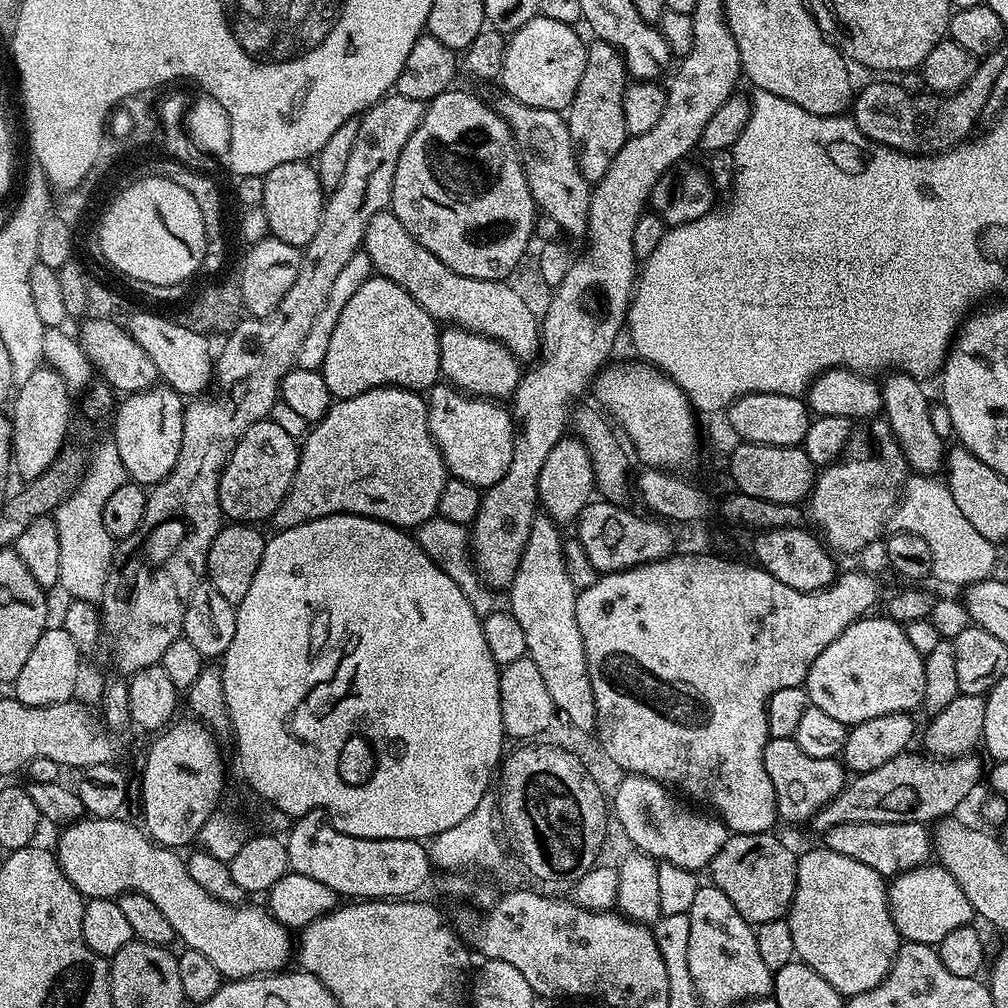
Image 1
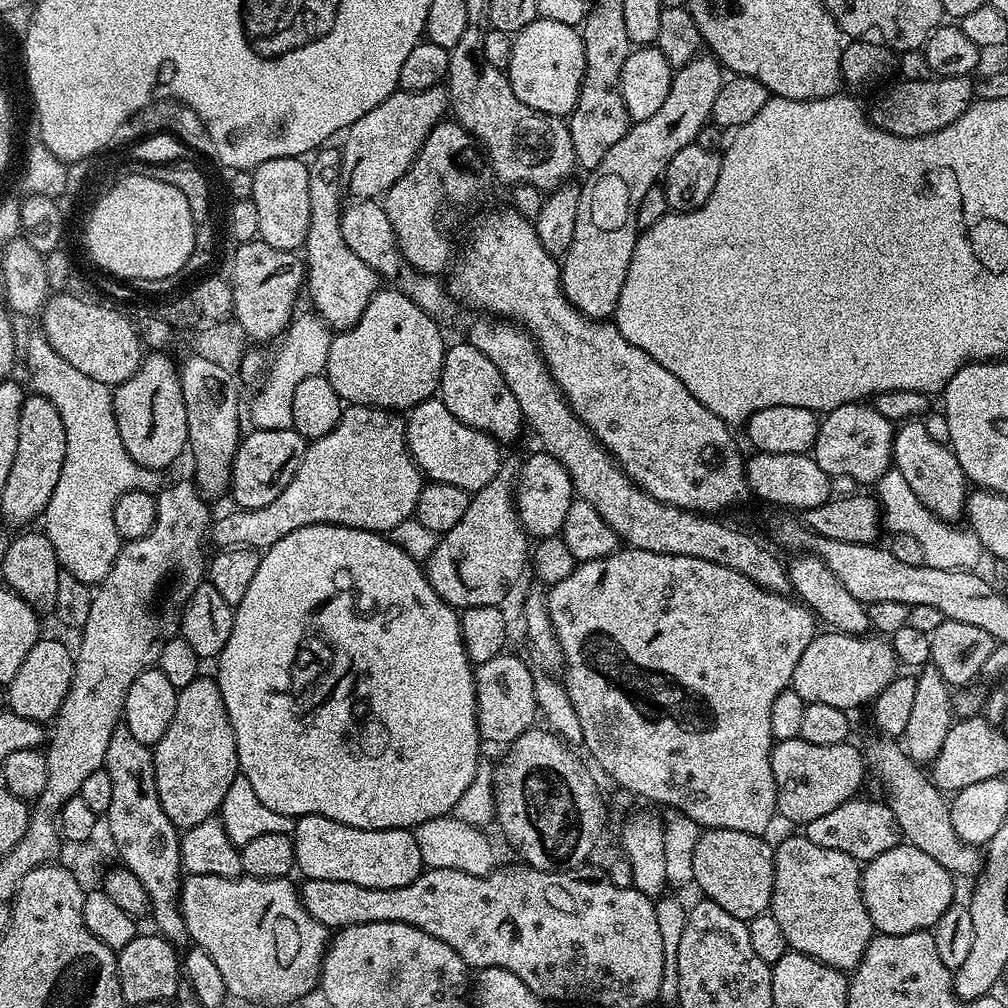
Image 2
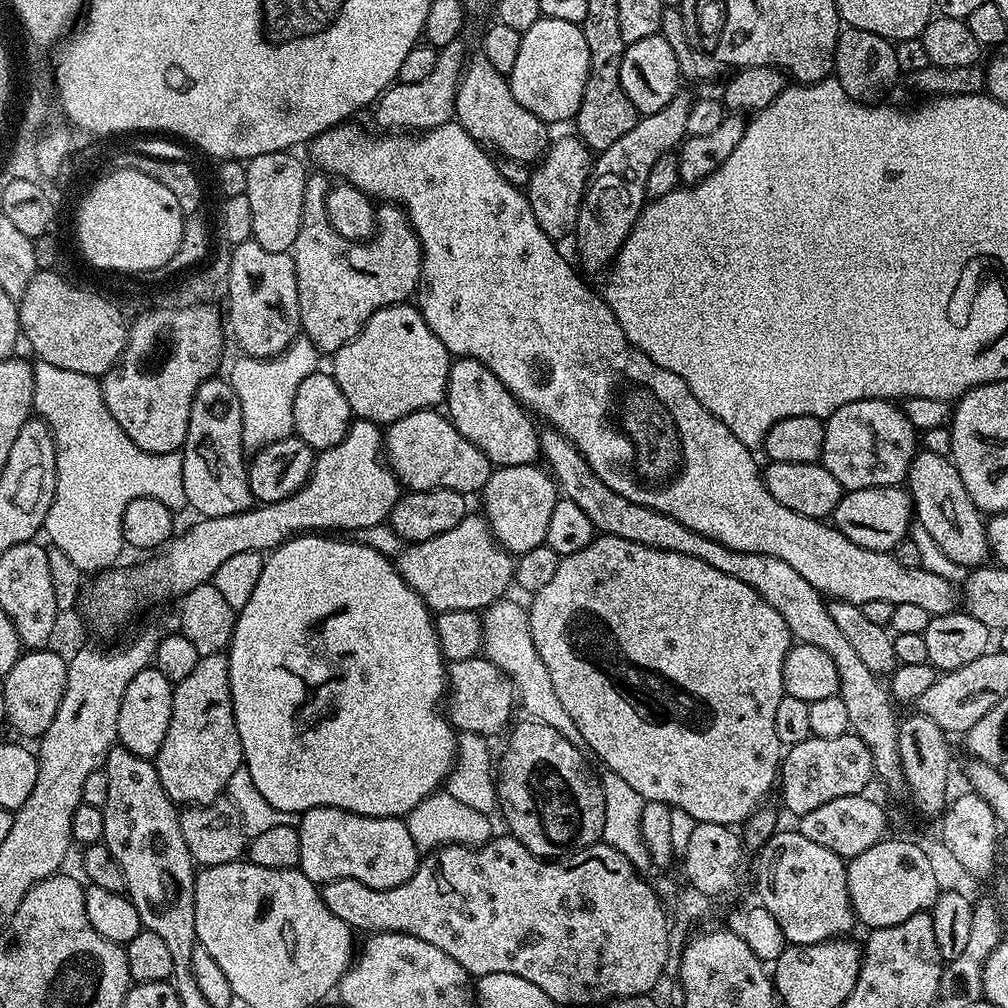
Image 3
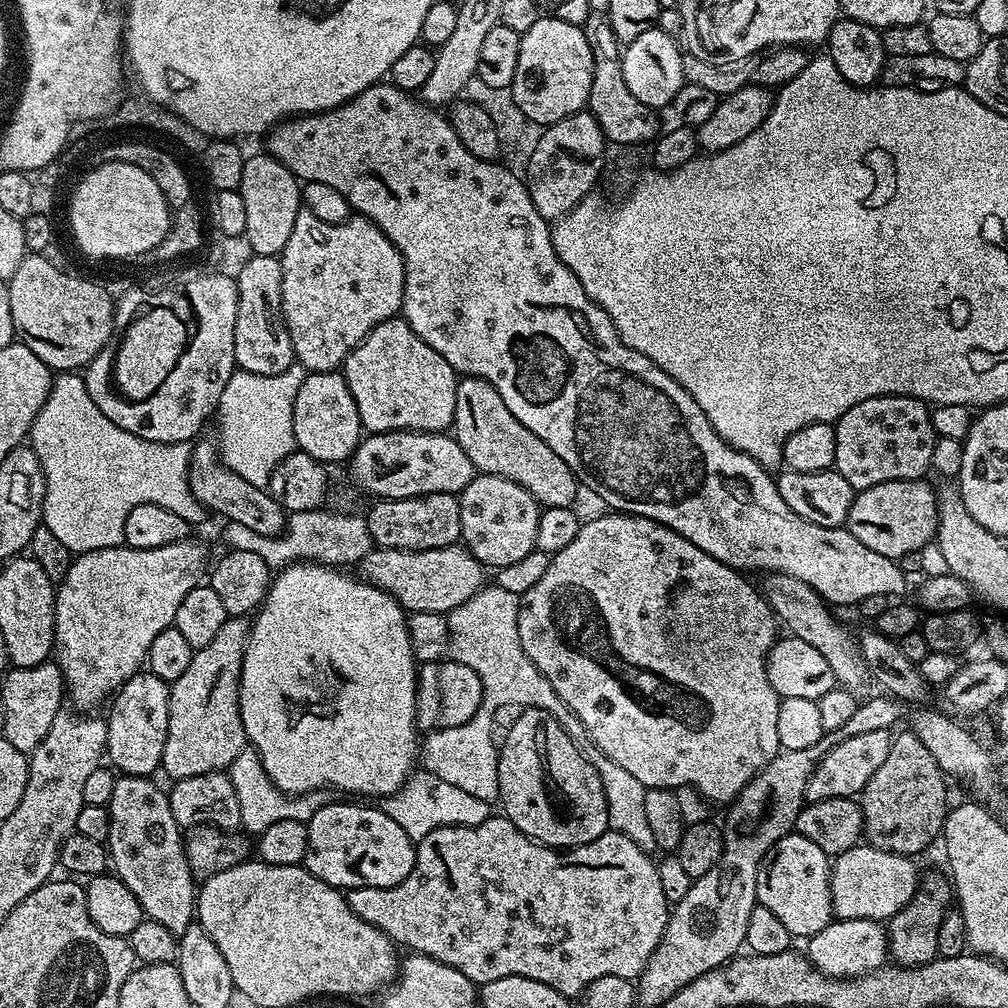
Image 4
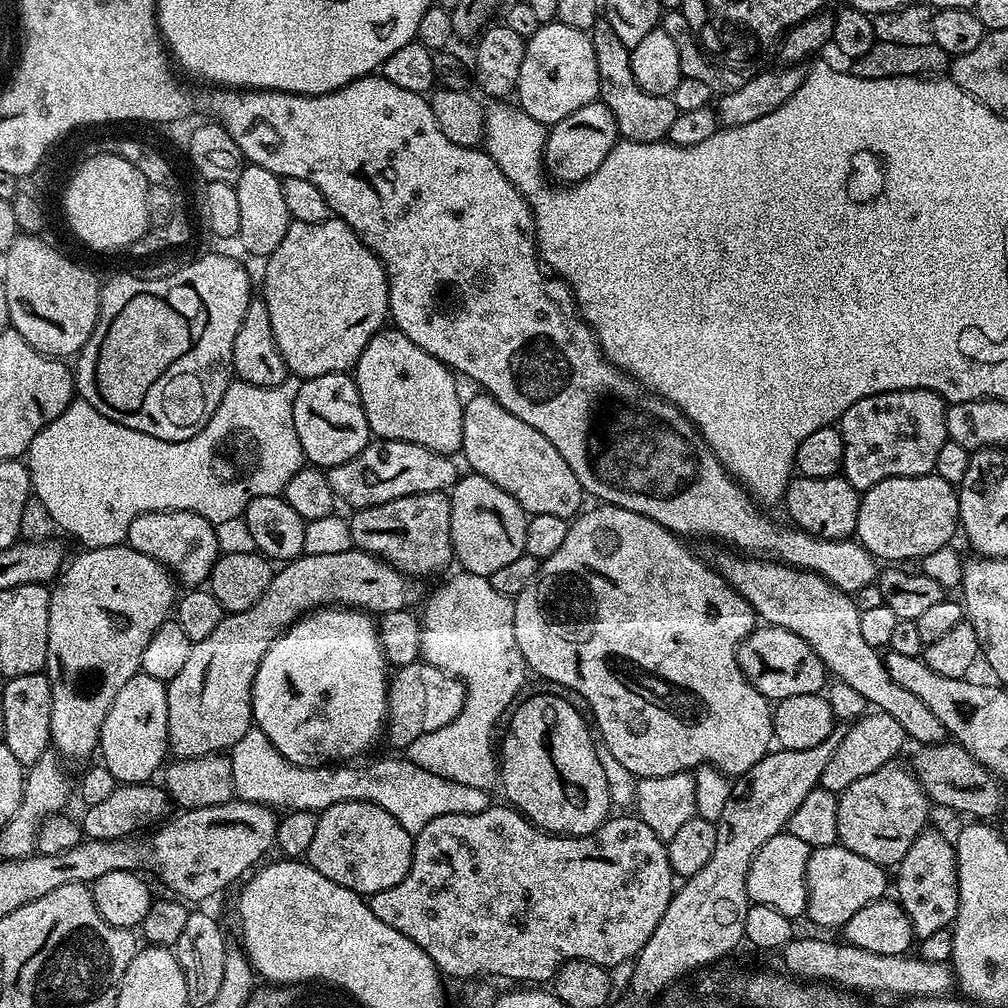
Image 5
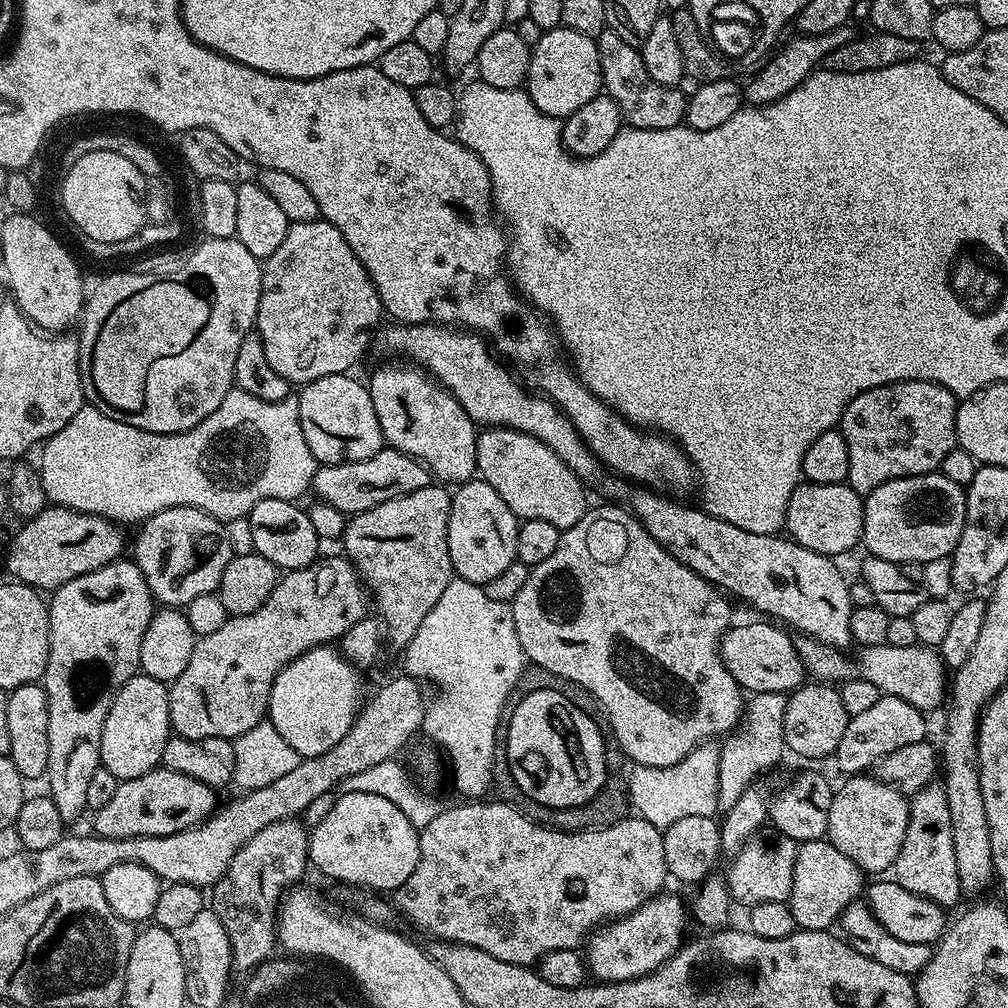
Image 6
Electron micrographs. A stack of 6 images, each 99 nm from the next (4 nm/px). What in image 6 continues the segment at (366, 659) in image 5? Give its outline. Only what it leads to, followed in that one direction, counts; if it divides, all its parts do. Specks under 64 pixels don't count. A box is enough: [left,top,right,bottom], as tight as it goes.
[266,646,360,758]

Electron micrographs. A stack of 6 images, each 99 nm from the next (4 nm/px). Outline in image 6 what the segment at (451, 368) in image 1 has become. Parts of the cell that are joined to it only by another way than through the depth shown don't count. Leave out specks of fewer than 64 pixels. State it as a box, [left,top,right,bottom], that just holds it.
[476,427,590,530]

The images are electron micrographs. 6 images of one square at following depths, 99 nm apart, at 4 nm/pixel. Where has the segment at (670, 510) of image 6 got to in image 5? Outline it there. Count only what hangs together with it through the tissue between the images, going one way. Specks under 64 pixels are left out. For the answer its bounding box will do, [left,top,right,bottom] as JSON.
[714,550,946,746]

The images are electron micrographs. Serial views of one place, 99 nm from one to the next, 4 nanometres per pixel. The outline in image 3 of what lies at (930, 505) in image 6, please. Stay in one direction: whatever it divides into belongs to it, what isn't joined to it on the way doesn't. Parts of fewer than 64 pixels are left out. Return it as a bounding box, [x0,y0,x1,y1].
[830,486,914,553]

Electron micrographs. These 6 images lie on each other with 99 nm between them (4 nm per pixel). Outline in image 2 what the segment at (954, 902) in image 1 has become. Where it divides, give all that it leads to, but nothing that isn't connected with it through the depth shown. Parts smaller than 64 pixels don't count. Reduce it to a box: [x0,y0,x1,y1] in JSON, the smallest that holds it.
[860,844,954,936]

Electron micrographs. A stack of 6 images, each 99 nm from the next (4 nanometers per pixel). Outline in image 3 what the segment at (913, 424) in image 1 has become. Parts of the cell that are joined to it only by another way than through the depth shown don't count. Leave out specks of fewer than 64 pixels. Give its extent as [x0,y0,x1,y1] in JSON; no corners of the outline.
[906,450,989,566]

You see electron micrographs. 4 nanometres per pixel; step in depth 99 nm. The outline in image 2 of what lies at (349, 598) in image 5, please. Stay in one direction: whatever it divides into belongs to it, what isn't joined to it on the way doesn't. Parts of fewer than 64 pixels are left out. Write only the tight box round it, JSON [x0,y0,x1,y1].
[152,463,530,830]

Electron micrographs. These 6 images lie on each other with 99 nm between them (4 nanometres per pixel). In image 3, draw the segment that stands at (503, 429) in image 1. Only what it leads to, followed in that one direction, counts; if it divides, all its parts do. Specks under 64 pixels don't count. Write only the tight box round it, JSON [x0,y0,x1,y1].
[382,408,494,494]

